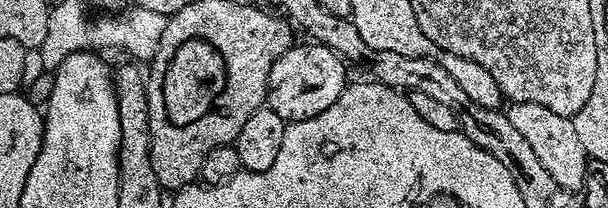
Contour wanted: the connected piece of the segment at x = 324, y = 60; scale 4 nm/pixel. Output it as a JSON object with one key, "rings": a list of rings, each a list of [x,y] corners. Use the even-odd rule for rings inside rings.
{"rings":[[[317,43],[305,44],[295,44],[284,55],[280,55],[268,75],[265,104],[288,123],[303,121],[320,115],[320,111],[328,111],[328,107],[340,99],[348,84],[347,62],[328,47]]]}

